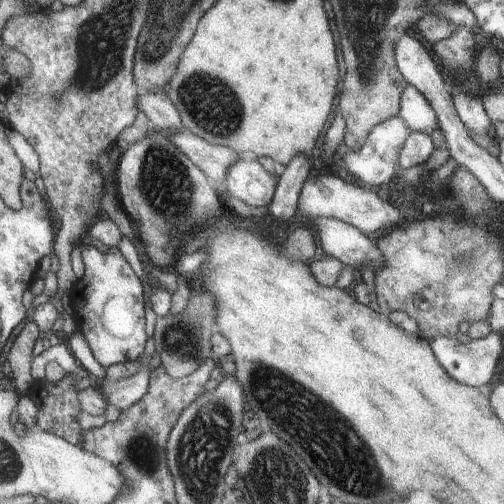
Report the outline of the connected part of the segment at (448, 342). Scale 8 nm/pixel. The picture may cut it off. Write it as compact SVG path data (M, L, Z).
M489 332L485 338L469 340L469 342L457 342L457 338L439 336L439 338L431 340L431 350L433 350L435 358L439 360L439 364L449 372L449 376L453 380L461 382L463 386L479 388L491 380L495 366L503 354L503 342L501 342L501 336L495 332Z

